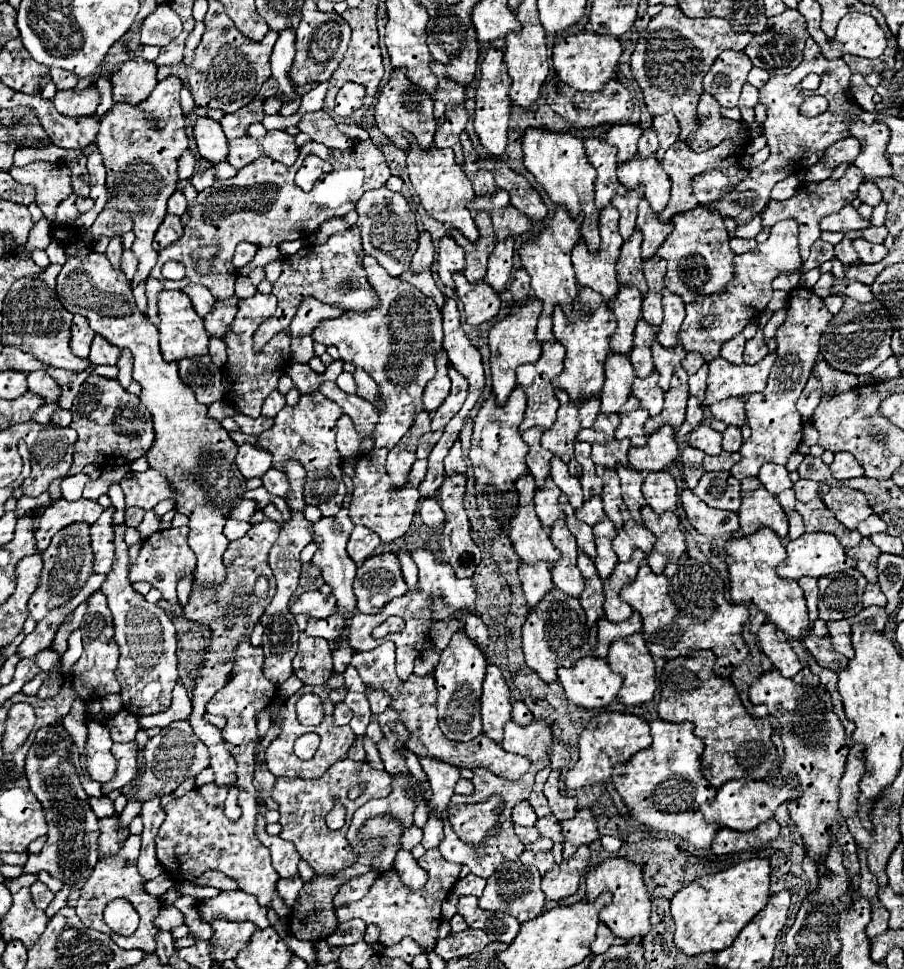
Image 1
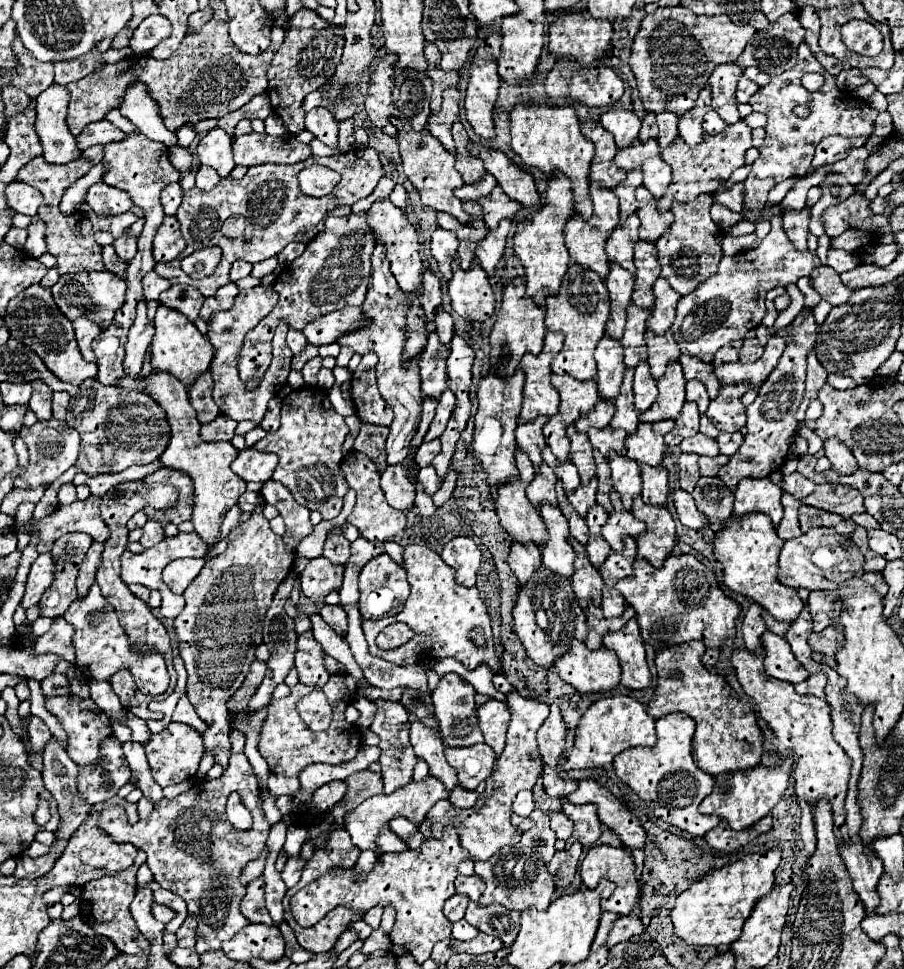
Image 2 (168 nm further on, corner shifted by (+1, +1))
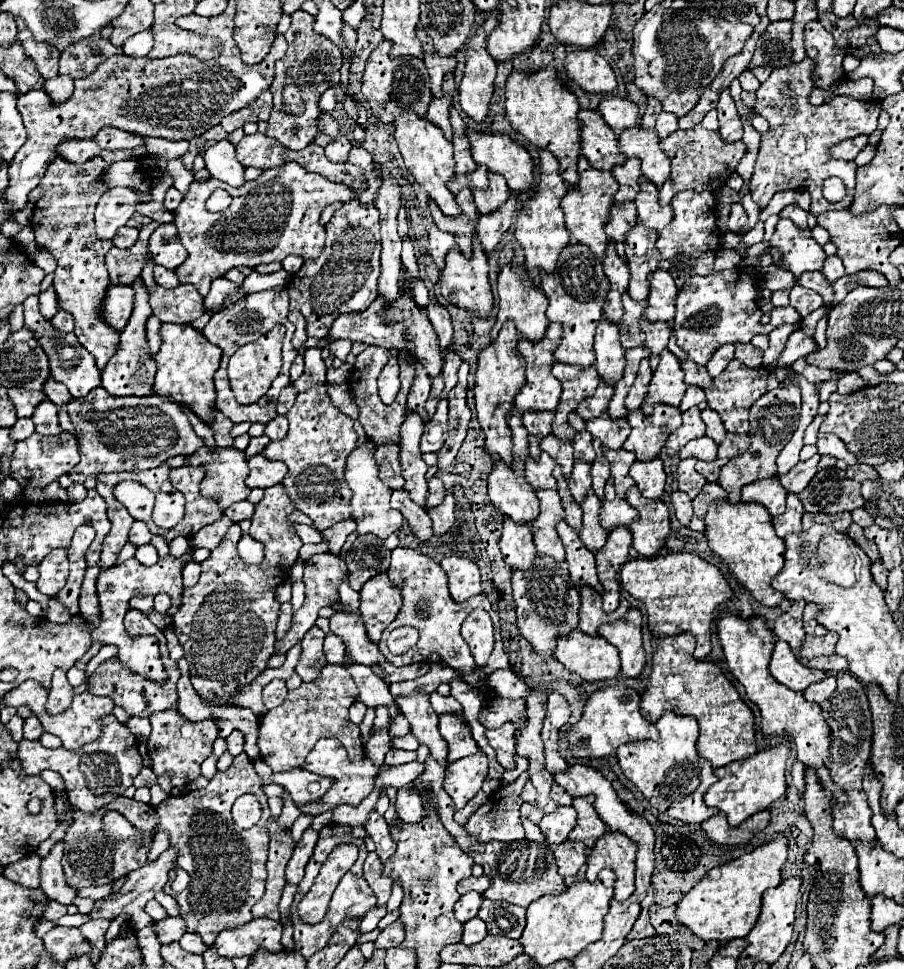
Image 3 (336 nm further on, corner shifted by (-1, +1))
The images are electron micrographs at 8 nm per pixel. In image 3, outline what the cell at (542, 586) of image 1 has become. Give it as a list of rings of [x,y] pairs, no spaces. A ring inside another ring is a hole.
[[[506,518],[500,538],[500,550],[504,554],[504,562],[512,570],[528,570],[528,566],[532,566],[536,558],[532,530],[526,524],[516,524]]]

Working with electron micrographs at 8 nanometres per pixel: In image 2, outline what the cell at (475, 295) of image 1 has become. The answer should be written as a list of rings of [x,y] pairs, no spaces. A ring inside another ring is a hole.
[[[472,262],[468,270],[454,264],[454,274],[448,280],[448,294],[452,298],[454,312],[466,320],[484,322],[494,314],[494,292],[478,262]]]

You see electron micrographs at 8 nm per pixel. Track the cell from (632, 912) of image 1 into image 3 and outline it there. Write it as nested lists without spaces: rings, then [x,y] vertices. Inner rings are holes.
[[[618,832],[604,834],[592,848],[588,856],[586,880],[596,878],[602,868],[610,868],[616,872],[614,900],[624,902],[624,898],[634,892],[634,870],[636,870],[636,844]]]

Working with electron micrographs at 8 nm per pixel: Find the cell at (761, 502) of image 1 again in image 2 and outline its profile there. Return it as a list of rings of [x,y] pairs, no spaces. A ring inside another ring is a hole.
[[[744,478],[736,488],[736,502],[734,502],[734,514],[744,516],[748,512],[762,512],[772,518],[772,524],[778,526],[782,520],[782,488],[776,486],[770,478],[762,480],[750,480]]]

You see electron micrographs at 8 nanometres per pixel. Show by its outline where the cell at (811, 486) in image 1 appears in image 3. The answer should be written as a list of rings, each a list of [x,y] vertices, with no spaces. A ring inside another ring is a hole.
[[[814,454],[810,460],[798,462],[786,476],[780,478],[780,484],[782,484],[788,492],[792,492],[792,494],[800,494],[800,492],[810,484],[810,480],[814,478],[814,474],[818,472],[819,460],[820,456]]]

